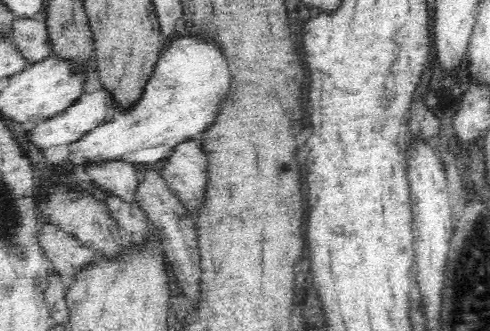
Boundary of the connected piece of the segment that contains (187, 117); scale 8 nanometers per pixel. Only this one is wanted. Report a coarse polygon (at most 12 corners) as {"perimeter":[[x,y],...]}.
{"perimeter":[[164,44],[143,93],[70,143],[75,166],[154,165],[228,88],[220,49]]}

